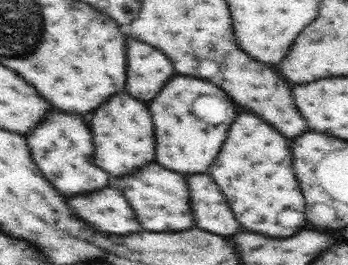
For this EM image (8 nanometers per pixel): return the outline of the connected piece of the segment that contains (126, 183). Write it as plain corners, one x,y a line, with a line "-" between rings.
149,162
137,174
129,174
127,178
117,178
115,184
125,194
127,202
133,206
139,224
145,230
153,232
165,232
165,230
187,230
195,226
191,208
189,208
189,192
187,192
187,180
183,174
177,174
173,170
167,170
159,166
157,162

